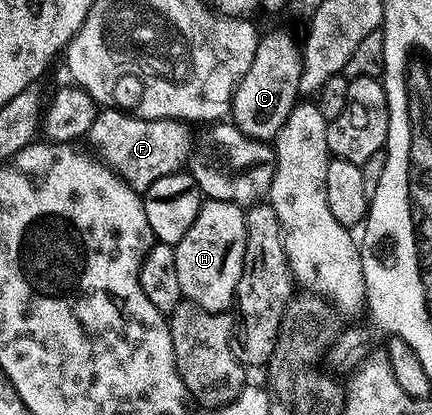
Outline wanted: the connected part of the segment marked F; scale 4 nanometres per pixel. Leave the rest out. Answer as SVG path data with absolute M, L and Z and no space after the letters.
M108 106L99 111L90 127L88 140L100 152L101 159L110 165L135 192L144 194L156 180L181 171L194 149L194 137L185 121L172 119L140 119Z

